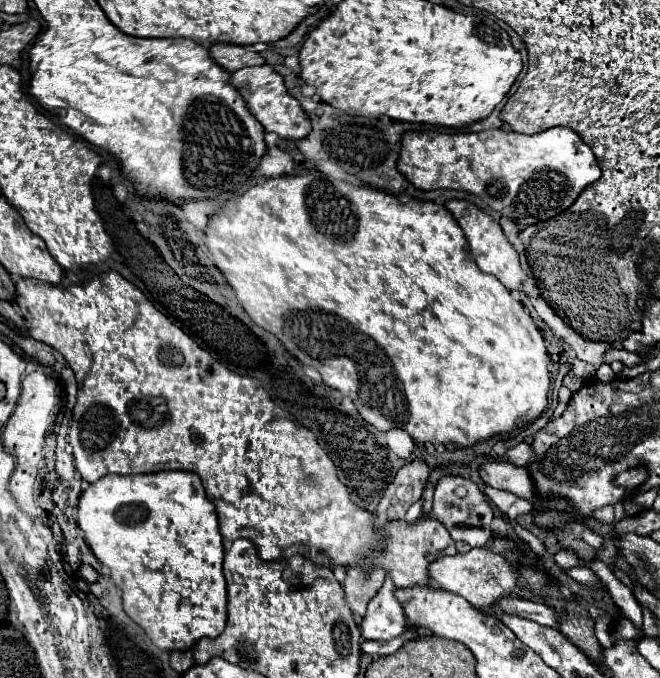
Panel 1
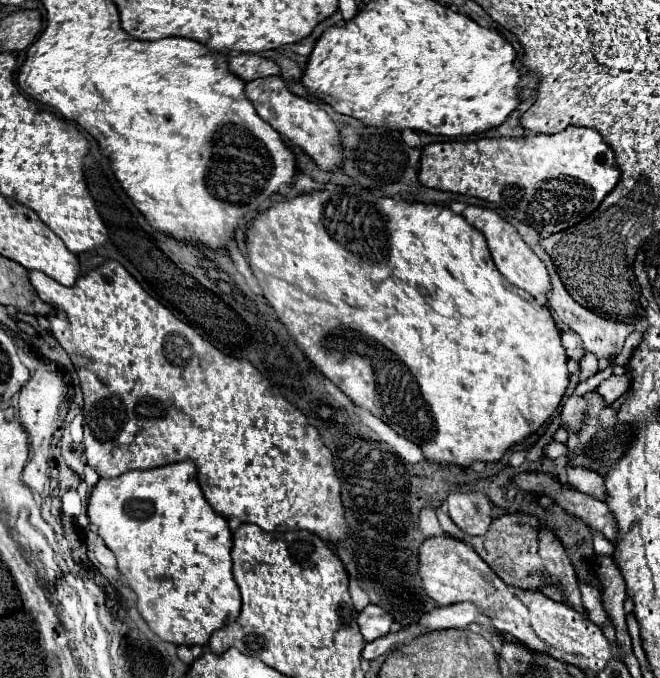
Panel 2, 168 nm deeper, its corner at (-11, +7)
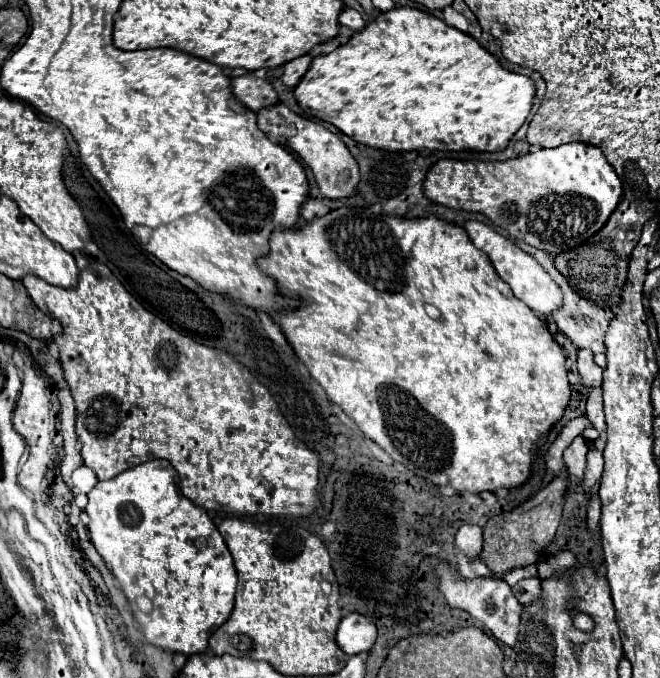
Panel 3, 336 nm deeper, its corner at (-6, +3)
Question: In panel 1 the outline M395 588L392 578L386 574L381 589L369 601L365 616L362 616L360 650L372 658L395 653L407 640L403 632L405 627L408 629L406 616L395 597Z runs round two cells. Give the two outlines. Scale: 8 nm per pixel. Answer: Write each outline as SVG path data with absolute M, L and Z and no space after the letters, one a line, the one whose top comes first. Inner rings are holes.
M386 574L381 589L367 604L365 616L361 621L362 640L388 641L394 637L405 635L406 624L404 609L395 597L396 585L390 575Z
M405 635L394 637L394 639L389 639L388 641L362 640L360 650L362 653L371 655L372 658L389 656L398 651L406 640Z

